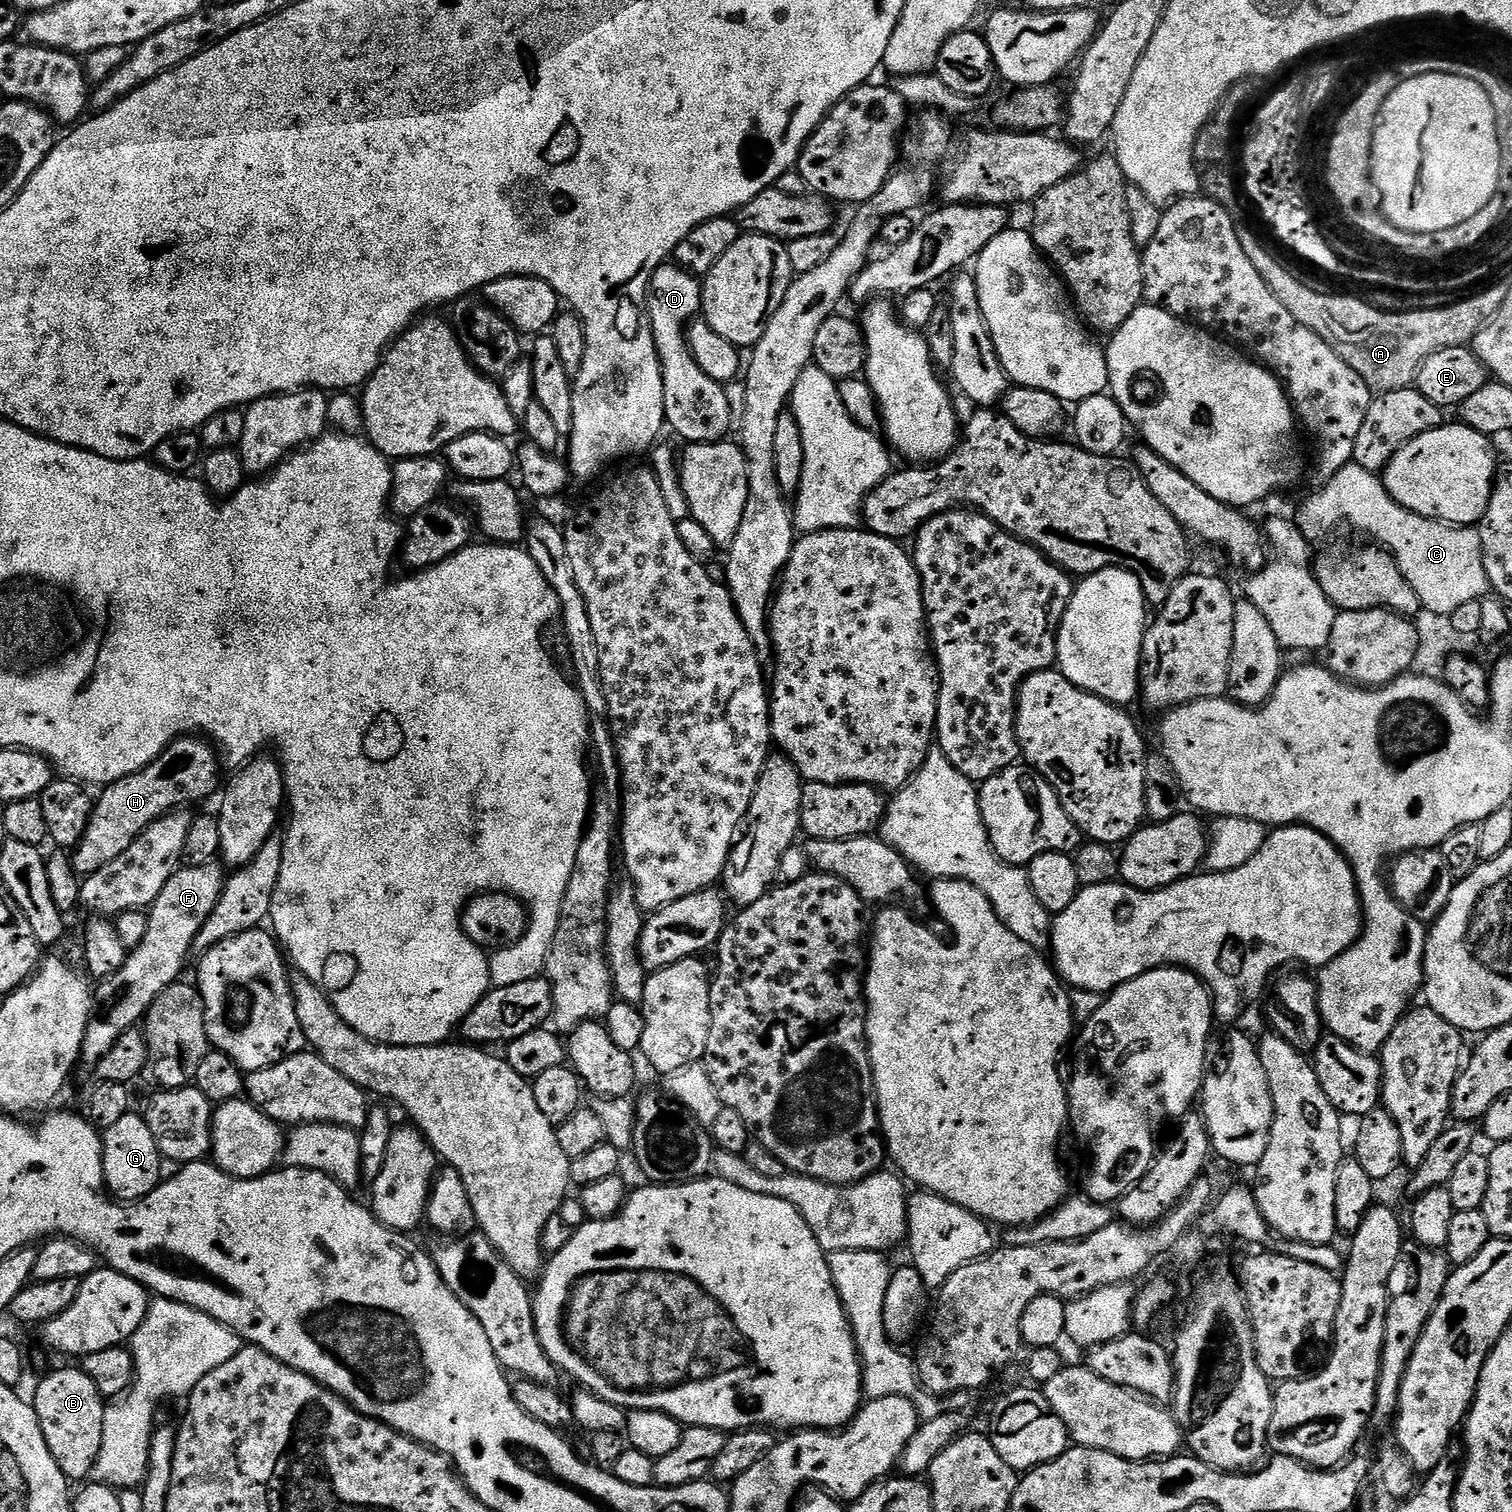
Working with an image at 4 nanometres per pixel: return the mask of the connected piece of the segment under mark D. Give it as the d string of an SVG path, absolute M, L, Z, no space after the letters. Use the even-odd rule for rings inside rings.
M665 262L656 269L648 284L648 316L652 319L652 333L662 370L664 391L664 419L688 444L715 444L723 441L734 428L734 404L728 401L725 385L702 374L702 366L694 362L688 345L688 329L701 315L702 284L692 273L675 262Z

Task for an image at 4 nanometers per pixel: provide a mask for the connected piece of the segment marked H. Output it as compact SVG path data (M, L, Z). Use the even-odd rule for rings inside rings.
M189 734L166 746L166 750L162 750L162 754L142 771L107 785L101 791L104 793L95 797L88 828L74 849L72 864L76 871L81 877L97 872L106 866L106 862L114 862L114 858L118 858L118 854L122 854L122 850L126 850L126 846L130 846L130 842L134 842L134 838L146 830L146 826L167 812L192 806L188 804L196 804L207 796L215 797L222 788L220 764L222 760L217 749L207 739Z

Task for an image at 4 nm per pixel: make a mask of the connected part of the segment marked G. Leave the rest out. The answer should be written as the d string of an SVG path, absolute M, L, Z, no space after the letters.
M129 1110L124 1117L118 1119L114 1126L103 1129L102 1139L104 1142L104 1183L115 1199L121 1202L142 1200L162 1183L162 1175L160 1176L162 1157L158 1150L158 1142L154 1134L150 1134L150 1126L143 1115L136 1113L135 1116L135 1111Z

